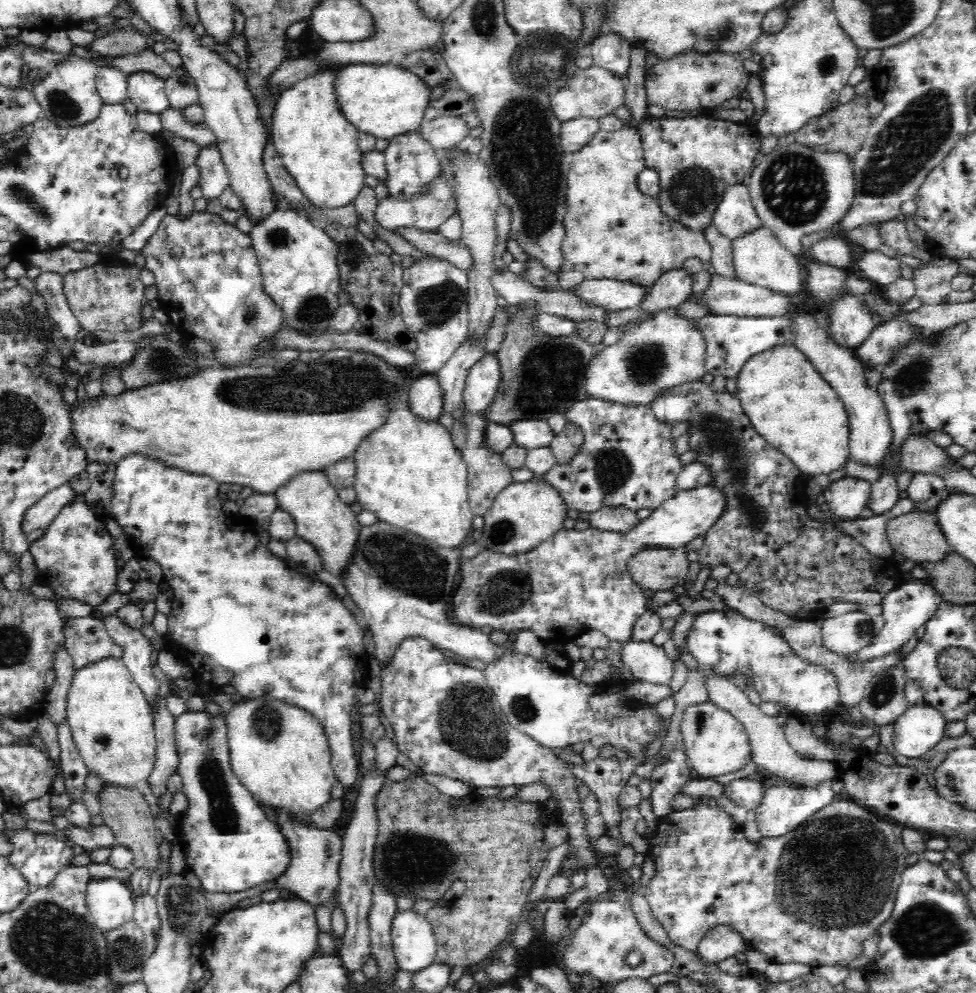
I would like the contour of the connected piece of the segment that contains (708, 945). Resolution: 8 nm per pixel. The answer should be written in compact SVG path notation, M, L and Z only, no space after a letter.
M720 925L712 927L700 939L697 953L703 960L718 964L724 959L736 957L739 952L745 952L746 947L744 939L736 930Z

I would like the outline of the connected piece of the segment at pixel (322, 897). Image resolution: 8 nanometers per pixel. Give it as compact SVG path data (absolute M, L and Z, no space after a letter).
M280 816L279 829L289 844L290 862L277 880L278 888L286 888L291 895L294 893L314 908L330 903L339 892L339 864L343 847L341 832L316 829L300 820L290 820L288 816Z

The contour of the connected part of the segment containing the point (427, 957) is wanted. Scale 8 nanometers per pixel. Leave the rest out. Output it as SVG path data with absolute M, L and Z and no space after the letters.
M412 910L402 912L402 914L394 914L391 935L396 964L398 968L410 973L410 976L426 968L435 959L437 940L434 936L432 925L424 915L414 914Z

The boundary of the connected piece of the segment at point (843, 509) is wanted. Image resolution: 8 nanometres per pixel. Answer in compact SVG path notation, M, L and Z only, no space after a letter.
M844 476L832 481L822 493L834 517L857 519L867 507L871 483L862 478Z

